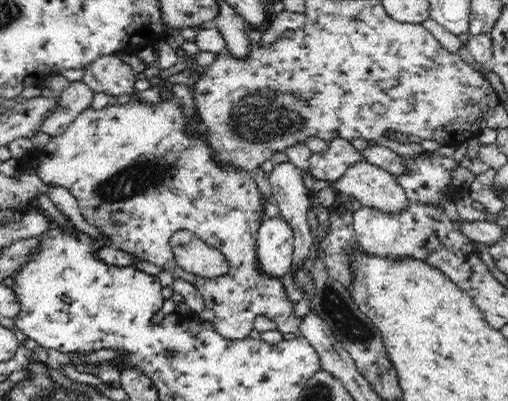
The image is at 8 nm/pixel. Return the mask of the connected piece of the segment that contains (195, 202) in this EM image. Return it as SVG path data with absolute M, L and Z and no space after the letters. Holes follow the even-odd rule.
M159 76L146 79L150 89L157 87L161 98L158 103L132 100L99 110L91 106L85 108L62 134L51 137L44 149L32 150L27 160L19 159L20 166L24 165L24 172L37 168L38 176L46 185L56 184L70 190L87 222L105 232L114 244L120 246L120 250L168 270L175 279L194 284L202 293L206 307L215 312L212 323L218 334L230 340L246 338L254 329L256 316L268 316L283 335L296 336L302 318L294 315L294 302L287 297L283 276L270 276L259 268L258 229L264 222L266 205L272 201L260 192L252 171L215 160L207 141L207 128L197 113L192 84L188 81L185 84L174 83ZM179 230L193 232L210 246L221 250L230 263L229 271L216 278L204 278L180 268L175 263L169 243L172 234Z

